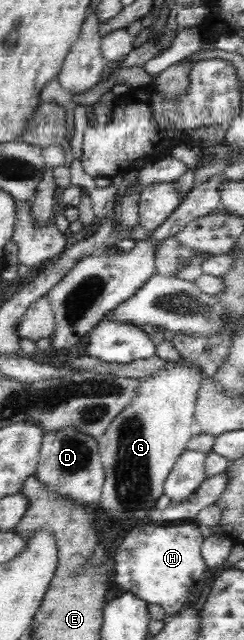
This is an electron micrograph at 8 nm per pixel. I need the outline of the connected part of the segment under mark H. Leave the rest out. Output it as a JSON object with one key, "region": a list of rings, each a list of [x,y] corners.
{"region":[[[159,522],[139,524],[139,528],[132,528],[115,548],[112,556],[115,565],[115,584],[121,592],[132,593],[148,605],[156,604],[163,607],[166,614],[175,614],[187,604],[187,586],[205,578],[208,566],[204,564],[201,547],[205,536],[200,532],[201,527],[196,524],[183,524],[183,526],[167,526]]]}

